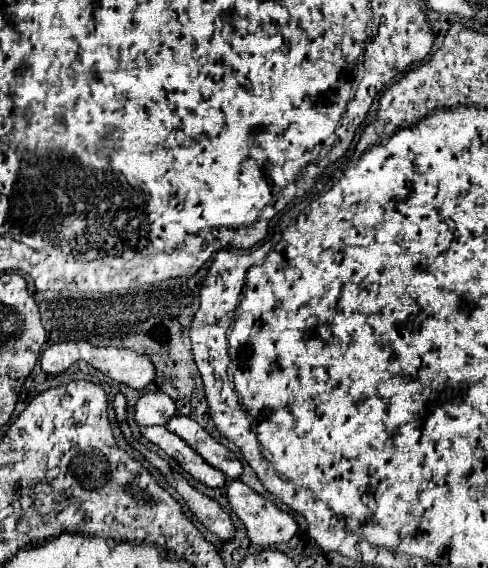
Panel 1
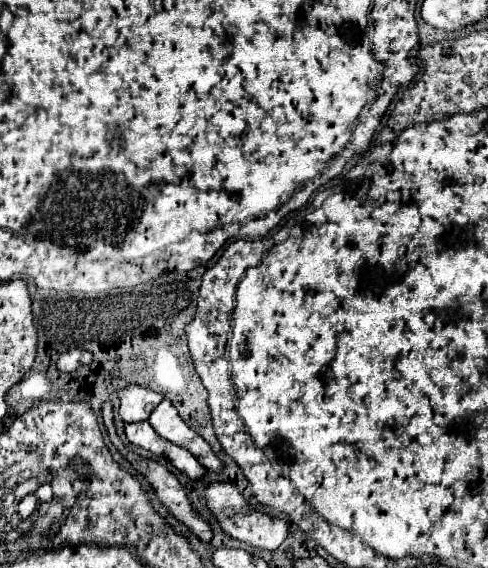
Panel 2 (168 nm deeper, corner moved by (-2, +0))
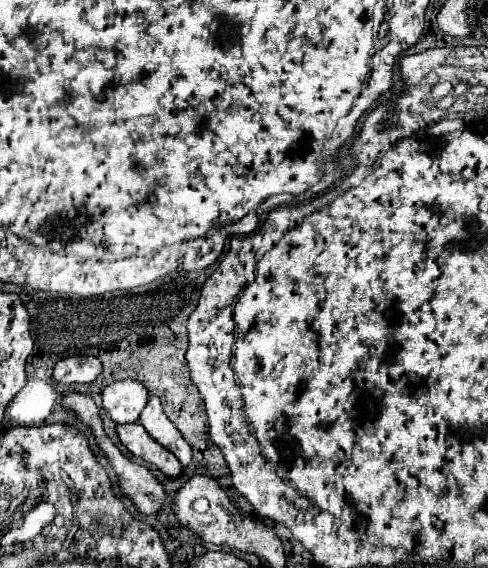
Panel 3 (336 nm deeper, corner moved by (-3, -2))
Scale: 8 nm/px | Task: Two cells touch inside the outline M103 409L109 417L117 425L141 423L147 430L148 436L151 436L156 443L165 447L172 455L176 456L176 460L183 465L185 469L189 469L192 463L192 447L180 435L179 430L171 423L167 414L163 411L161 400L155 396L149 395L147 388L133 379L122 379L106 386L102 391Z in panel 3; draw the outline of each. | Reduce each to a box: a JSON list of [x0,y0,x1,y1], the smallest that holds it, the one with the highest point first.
[[102,379,150,425],[139,395,192,469]]

